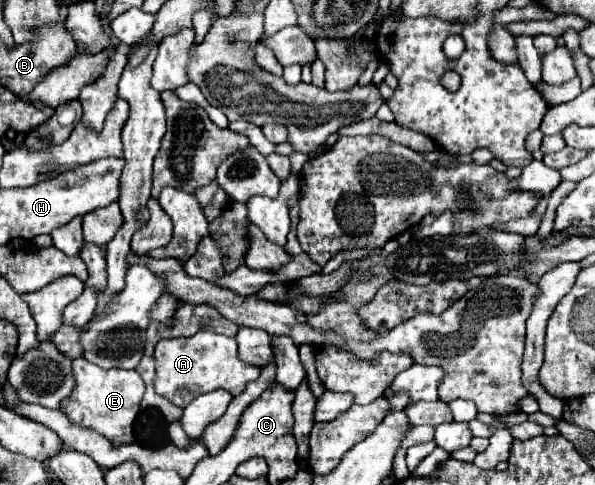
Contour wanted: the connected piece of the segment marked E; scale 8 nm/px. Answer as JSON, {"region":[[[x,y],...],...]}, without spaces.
{"region":[[[85,357],[73,361],[75,371],[75,391],[63,401],[61,411],[75,423],[83,423],[83,427],[91,427],[107,435],[107,439],[115,439],[115,443],[131,443],[133,437],[133,423],[139,413],[139,401],[145,393],[145,383],[137,371],[125,369],[101,369],[89,363]]]}

